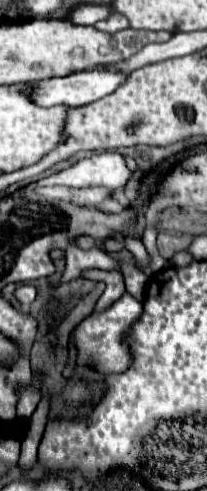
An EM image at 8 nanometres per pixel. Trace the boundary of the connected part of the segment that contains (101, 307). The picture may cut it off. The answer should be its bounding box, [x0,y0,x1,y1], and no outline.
[83,269,126,312]

